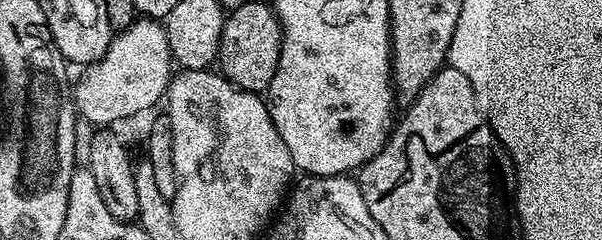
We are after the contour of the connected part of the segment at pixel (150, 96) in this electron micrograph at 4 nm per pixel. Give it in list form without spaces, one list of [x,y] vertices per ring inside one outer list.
[[[145,17],[135,18],[133,23],[121,28],[111,38],[108,53],[100,61],[89,64],[86,71],[79,77],[78,83],[73,84],[72,94],[74,96],[75,112],[85,122],[95,125],[118,125],[121,119],[130,119],[133,115],[138,115],[141,111],[146,111],[149,107],[154,107],[158,102],[163,102],[164,96],[169,89],[172,78],[172,60],[170,57],[170,45],[166,36],[166,28],[159,20]]]

